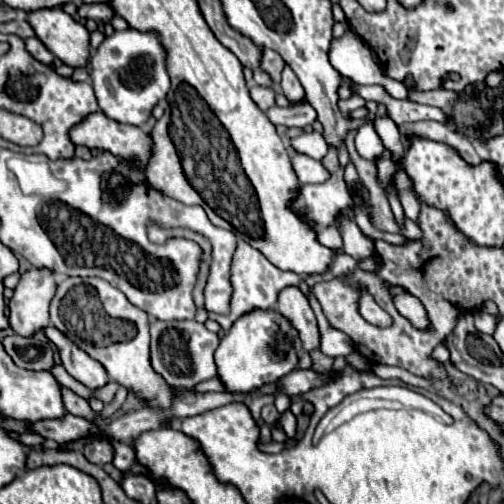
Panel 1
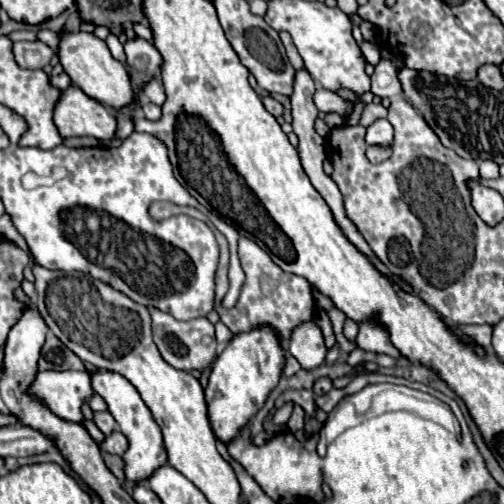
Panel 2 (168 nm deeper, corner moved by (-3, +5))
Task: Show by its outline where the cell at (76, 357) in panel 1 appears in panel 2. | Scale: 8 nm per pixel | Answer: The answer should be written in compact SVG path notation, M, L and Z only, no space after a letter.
M108 371L92 373L92 387L98 395L104 397L104 401L108 403L108 411L116 419L120 431L130 441L130 447L122 457L124 459L124 489L134 489L138 483L148 481L152 473L166 463L166 447L164 447L162 431L158 423L154 421L150 409L144 405L136 387L124 377L120 377L118 373L108 373Z

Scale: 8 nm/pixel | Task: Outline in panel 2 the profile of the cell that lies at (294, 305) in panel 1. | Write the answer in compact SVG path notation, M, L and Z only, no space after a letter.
M300 325L300 329L294 329L288 351L296 357L302 369L310 371L324 363L326 357L326 345L324 337L318 325Z

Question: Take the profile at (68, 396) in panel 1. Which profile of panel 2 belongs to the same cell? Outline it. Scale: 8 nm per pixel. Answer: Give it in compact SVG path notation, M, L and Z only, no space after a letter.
M102 411L102 413L94 413L94 423L98 425L98 429L104 433L104 435L110 435L116 427L116 421L114 417L108 413L108 411Z

